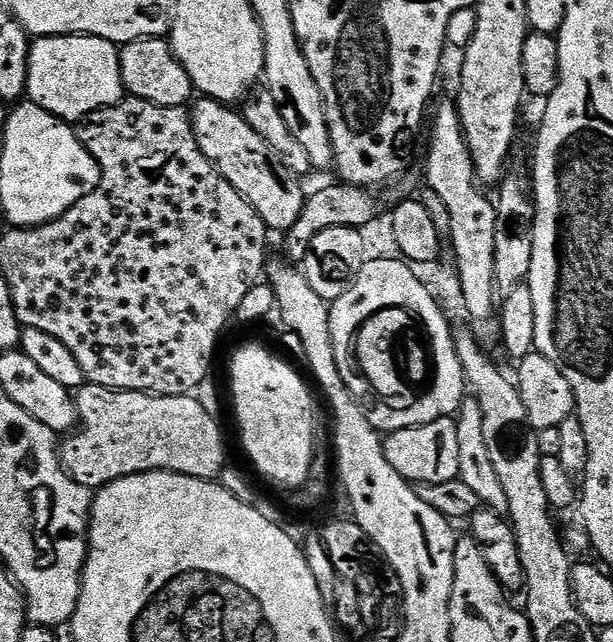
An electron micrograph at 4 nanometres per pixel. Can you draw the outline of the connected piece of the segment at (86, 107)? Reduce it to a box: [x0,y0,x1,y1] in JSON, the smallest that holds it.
[27,36,125,122]

